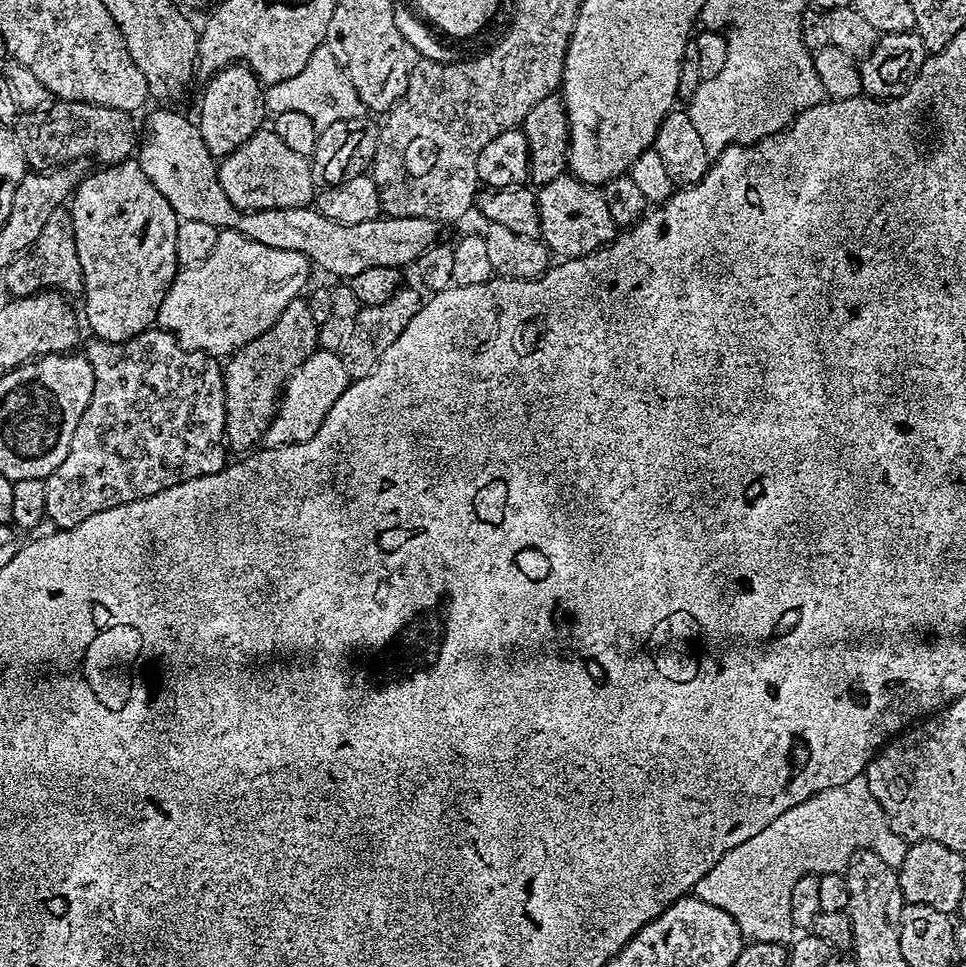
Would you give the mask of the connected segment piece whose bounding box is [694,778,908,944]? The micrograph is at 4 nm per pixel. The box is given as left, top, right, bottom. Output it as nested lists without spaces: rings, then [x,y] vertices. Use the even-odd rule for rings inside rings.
[[[858,778],[842,786],[827,788],[824,792],[814,794],[806,802],[786,810],[784,814],[778,814],[778,818],[774,818],[774,822],[770,822],[766,830],[758,830],[754,838],[727,852],[714,866],[714,870],[710,870],[710,874],[706,874],[696,883],[694,894],[700,900],[710,902],[710,906],[718,906],[729,912],[734,922],[738,922],[740,933],[749,941],[782,944],[791,941],[794,936],[790,894],[798,878],[809,874],[835,873],[849,863],[850,854],[857,849],[878,854],[882,862],[895,865],[903,860],[907,848],[906,841],[894,834],[894,830],[890,830],[884,811],[868,795],[867,779]]]

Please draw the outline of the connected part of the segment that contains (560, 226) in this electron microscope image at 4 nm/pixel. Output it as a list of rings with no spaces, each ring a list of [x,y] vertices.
[[[570,174],[563,175],[554,177],[538,192],[541,201],[548,200],[548,204],[545,201],[540,204],[542,236],[547,247],[555,255],[557,252],[560,258],[564,258],[569,255],[568,240],[581,240],[584,244],[592,244],[588,246],[611,244],[618,235],[618,229],[613,218],[610,218],[610,206],[603,191],[599,187],[580,183]]]

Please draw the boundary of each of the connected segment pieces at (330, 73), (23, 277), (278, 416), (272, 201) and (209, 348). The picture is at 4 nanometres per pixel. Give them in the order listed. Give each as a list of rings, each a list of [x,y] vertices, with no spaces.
[[[327,46],[314,50],[310,62],[306,62],[306,66],[302,66],[302,70],[294,74],[294,78],[286,78],[277,84],[267,85],[264,92],[264,107],[272,114],[278,112],[306,114],[306,118],[315,122],[317,129],[330,126],[334,122],[357,119],[365,111],[364,103],[358,98],[354,86],[350,86],[338,62],[334,62],[334,54],[330,54]]]
[[[67,207],[54,210],[46,222],[45,229],[38,236],[38,242],[18,257],[9,268],[3,269],[4,284],[8,287],[8,296],[12,298],[32,297],[45,290],[55,290],[60,294],[81,291],[84,276],[80,273],[78,246],[74,242],[72,214]]]
[[[323,350],[313,352],[284,385],[277,410],[264,431],[263,439],[272,446],[301,444],[312,440],[314,434],[318,434],[324,419],[330,414],[330,406],[334,406],[334,402],[342,398],[349,383],[350,377],[344,365],[343,355]]]
[[[274,130],[255,132],[240,149],[219,161],[218,171],[226,198],[241,210],[260,212],[266,208],[306,208],[314,200],[311,163],[302,154],[294,154]]]
[[[221,231],[214,250],[201,264],[177,271],[156,324],[174,333],[176,341],[192,352],[231,357],[269,332],[296,295],[309,287],[307,274],[296,272],[300,262],[301,257],[290,250],[271,248],[240,232]]]

